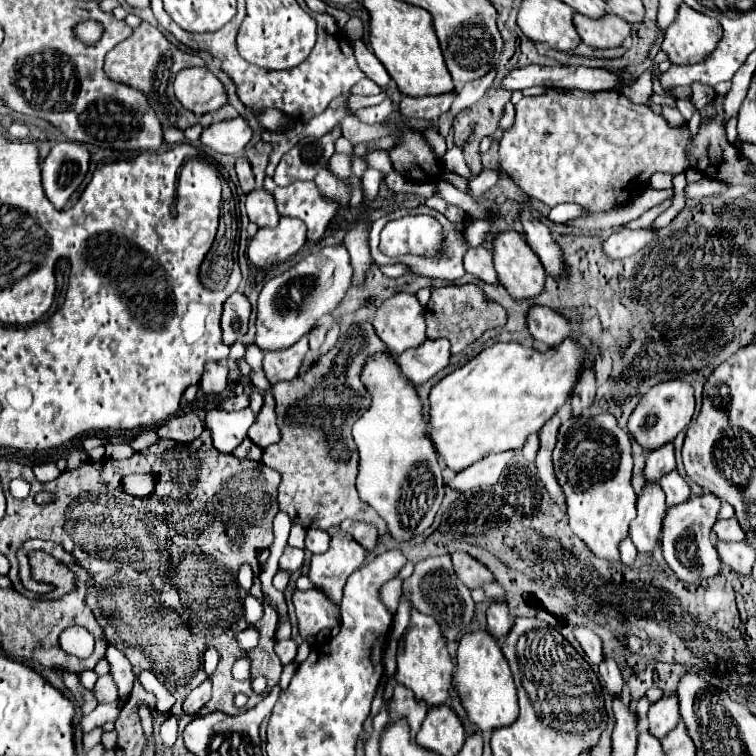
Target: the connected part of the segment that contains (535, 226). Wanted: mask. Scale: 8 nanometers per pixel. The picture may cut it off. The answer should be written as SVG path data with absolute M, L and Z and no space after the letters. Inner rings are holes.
M522 207L520 211L522 223L524 223L524 233L528 245L534 249L534 253L540 257L542 265L546 271L550 271L554 277L564 275L564 263L562 263L562 253L556 245L556 241L550 235L550 229L536 219L528 207Z

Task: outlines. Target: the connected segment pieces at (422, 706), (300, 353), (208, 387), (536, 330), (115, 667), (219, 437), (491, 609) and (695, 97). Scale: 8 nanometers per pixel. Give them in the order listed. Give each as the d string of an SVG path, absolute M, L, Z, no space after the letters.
M404 685L394 687L394 699L390 703L390 719L394 721L400 717L406 717L410 723L410 729L412 729L412 737L420 729L420 725L426 717L426 711L428 711L428 705L424 701L416 699L414 691L410 691Z
M304 335L298 343L282 351L268 351L264 355L264 371L268 381L274 385L278 381L290 381L296 377L302 359L308 353L308 335Z
M208 363L202 379L200 379L200 389L204 393L220 393L228 385L228 367L220 363Z
M542 305L530 307L526 321L530 335L546 345L556 345L562 343L566 337L570 337L566 319L550 307L542 307Z
M114 645L108 647L106 659L110 663L110 673L112 673L112 677L114 677L116 685L118 685L120 695L128 695L132 691L132 683L134 683L134 673L132 673L130 661Z
M250 407L224 413L224 411L208 411L206 415L206 429L212 431L212 441L218 451L232 453L236 445L240 445L246 437L248 427L254 423L254 413Z
M492 601L486 611L486 621L488 621L488 633L496 639L504 639L512 627L512 619L508 613L508 607L504 601Z
M695 82L691 88L692 96L690 100L697 109L702 109L708 103L711 103L713 97L715 97L712 87L702 85L699 82Z

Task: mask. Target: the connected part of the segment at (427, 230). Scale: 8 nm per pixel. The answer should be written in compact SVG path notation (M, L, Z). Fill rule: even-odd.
M410 215L390 221L380 237L380 251L388 257L406 253L432 255L440 247L442 227L430 215Z

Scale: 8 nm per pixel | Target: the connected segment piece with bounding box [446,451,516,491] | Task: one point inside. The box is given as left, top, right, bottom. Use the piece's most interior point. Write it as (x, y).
(484, 472)

